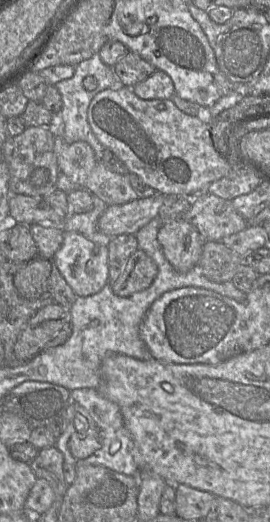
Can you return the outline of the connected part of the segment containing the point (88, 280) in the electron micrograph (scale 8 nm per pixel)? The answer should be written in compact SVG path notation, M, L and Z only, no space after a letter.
M67 231L54 255L55 264L77 296L91 296L109 283L108 247L92 242L78 232Z

